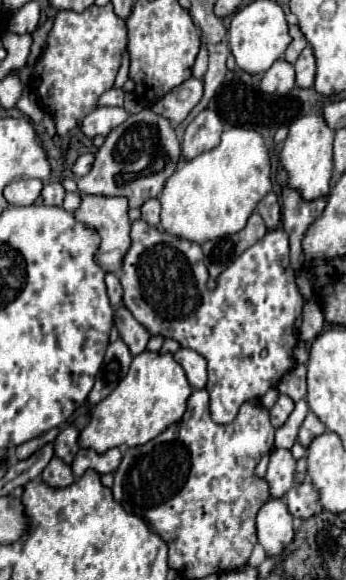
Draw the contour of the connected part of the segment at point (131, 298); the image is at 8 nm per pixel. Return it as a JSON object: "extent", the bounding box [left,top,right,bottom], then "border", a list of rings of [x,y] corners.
{"extent":[121,220,303,424],"border":[[[143,220],[131,224],[131,240],[133,244],[121,268],[121,286],[125,292],[123,304],[147,328],[151,336],[173,338],[181,344],[181,348],[195,350],[207,360],[209,382],[205,390],[209,392],[211,418],[217,424],[233,422],[243,402],[253,398],[259,400],[269,388],[275,388],[279,380],[295,366],[295,300],[299,316],[303,312],[303,298],[299,294],[299,288],[295,292],[295,272],[289,266],[289,238],[285,230],[271,230],[257,244],[247,248],[227,270],[211,280],[211,290],[209,272],[205,268],[203,252],[197,242],[161,232]]]}

